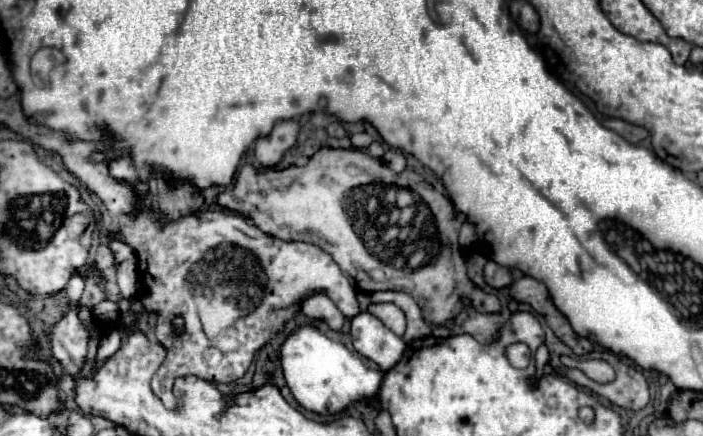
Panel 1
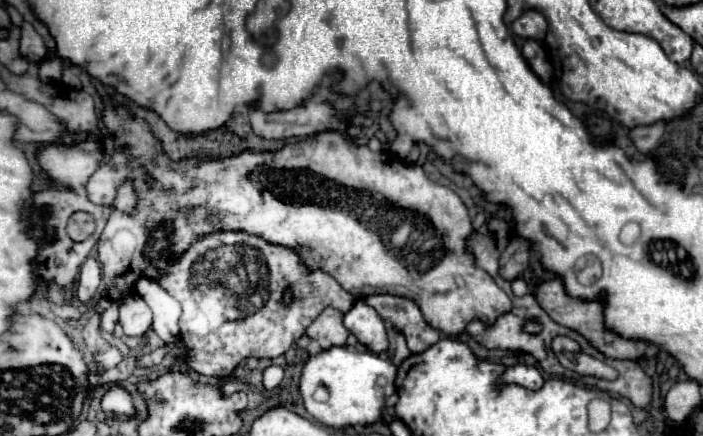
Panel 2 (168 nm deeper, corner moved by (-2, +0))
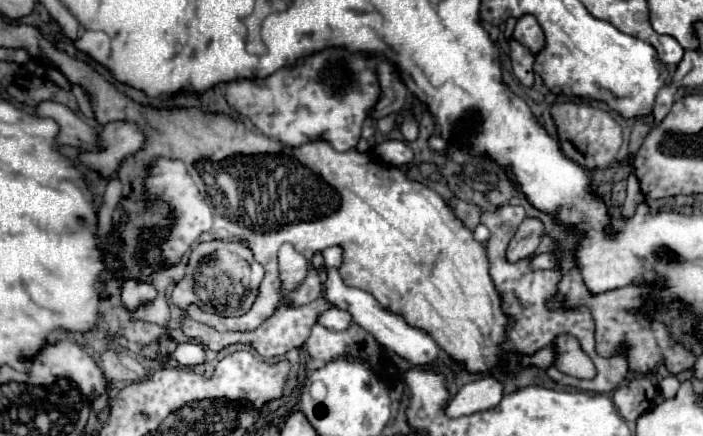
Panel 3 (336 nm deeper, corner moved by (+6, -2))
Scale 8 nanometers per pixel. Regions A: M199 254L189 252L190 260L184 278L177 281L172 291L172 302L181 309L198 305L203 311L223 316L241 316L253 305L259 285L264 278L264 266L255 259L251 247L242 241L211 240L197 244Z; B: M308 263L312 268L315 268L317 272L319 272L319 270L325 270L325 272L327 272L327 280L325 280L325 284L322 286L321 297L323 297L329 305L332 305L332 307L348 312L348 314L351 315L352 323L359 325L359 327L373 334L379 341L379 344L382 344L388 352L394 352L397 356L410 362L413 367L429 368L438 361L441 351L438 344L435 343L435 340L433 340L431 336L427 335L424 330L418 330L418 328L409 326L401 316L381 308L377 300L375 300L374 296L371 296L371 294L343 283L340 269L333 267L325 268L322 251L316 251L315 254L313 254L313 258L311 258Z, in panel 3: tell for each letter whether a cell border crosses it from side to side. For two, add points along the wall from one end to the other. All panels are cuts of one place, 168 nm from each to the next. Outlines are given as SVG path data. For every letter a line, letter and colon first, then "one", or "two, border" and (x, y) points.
A: one
B: one

